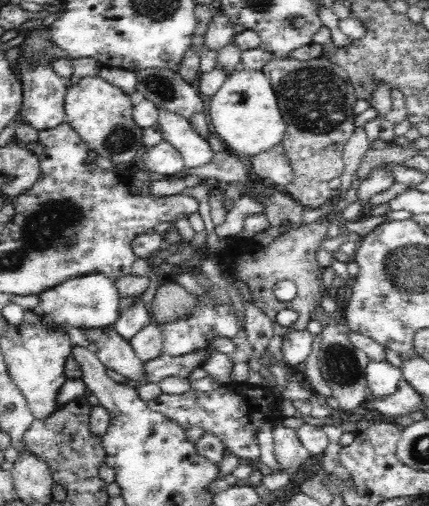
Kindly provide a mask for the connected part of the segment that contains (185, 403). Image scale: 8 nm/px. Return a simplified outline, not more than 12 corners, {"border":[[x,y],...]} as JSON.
{"border":[[261,385],[162,393],[147,404],[254,460],[263,424],[285,418]]}

